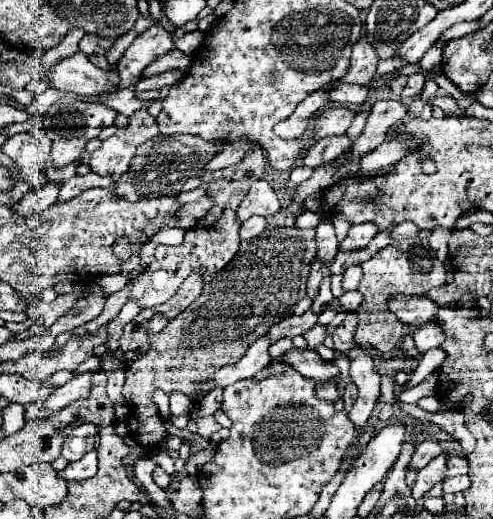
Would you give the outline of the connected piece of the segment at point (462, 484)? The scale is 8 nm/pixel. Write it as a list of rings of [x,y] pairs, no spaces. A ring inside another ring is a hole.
[[[455,476],[455,478],[445,478],[441,488],[443,492],[451,492],[451,494],[457,494],[457,492],[463,492],[471,486],[471,480],[469,476]]]

